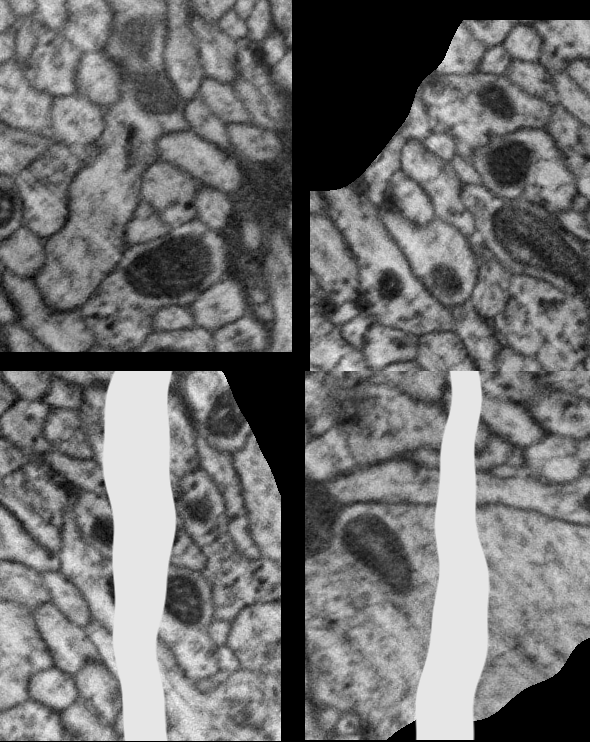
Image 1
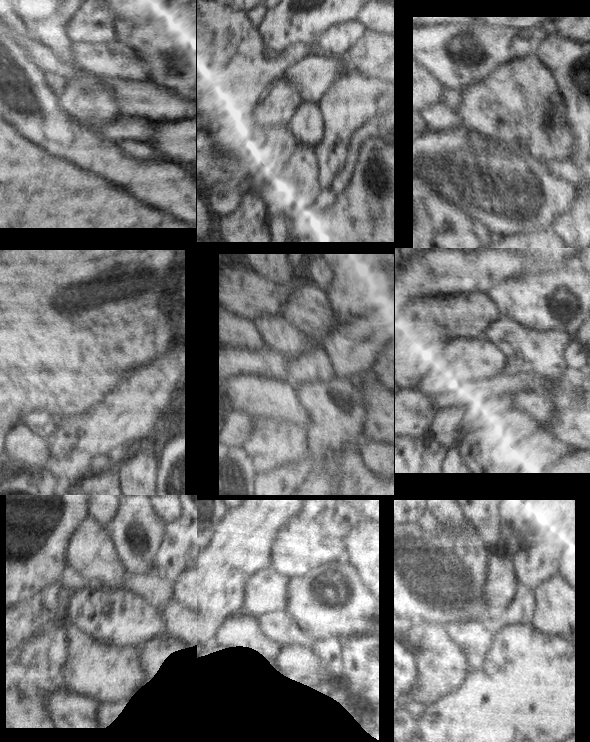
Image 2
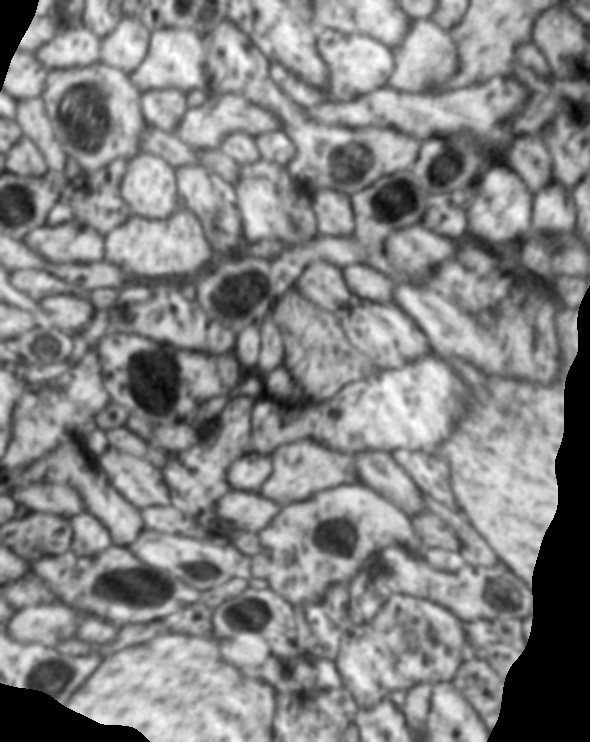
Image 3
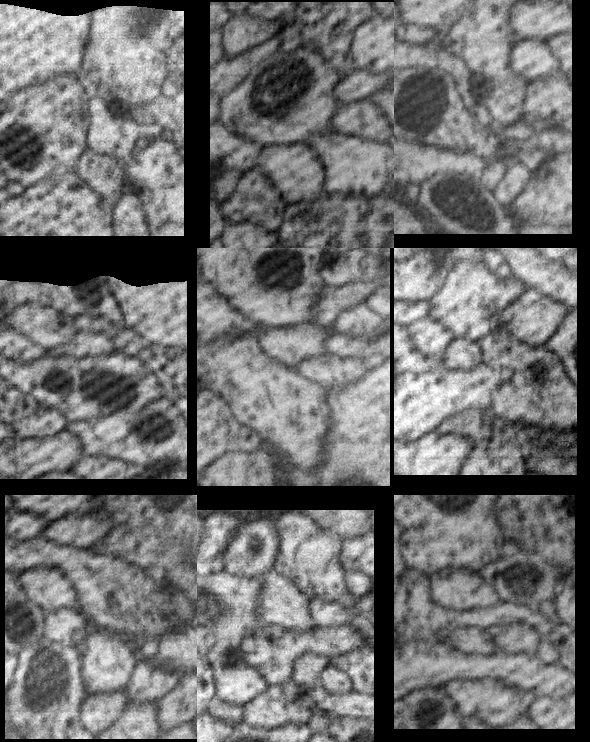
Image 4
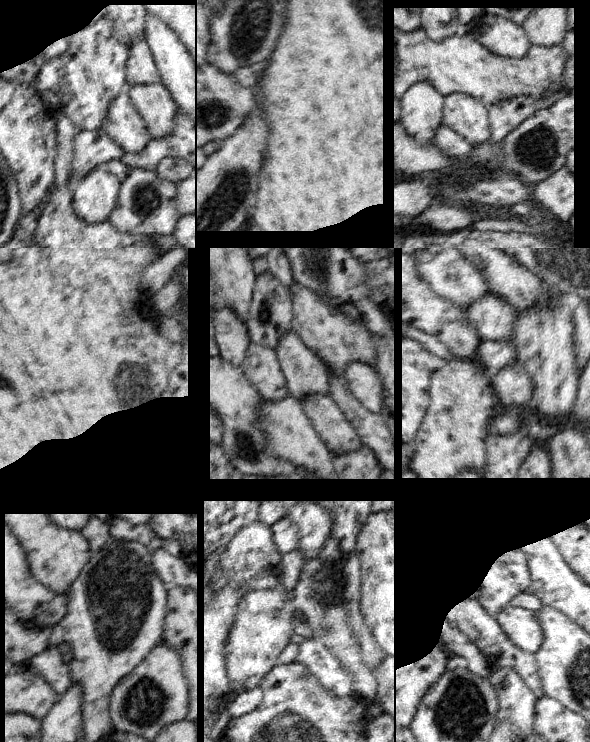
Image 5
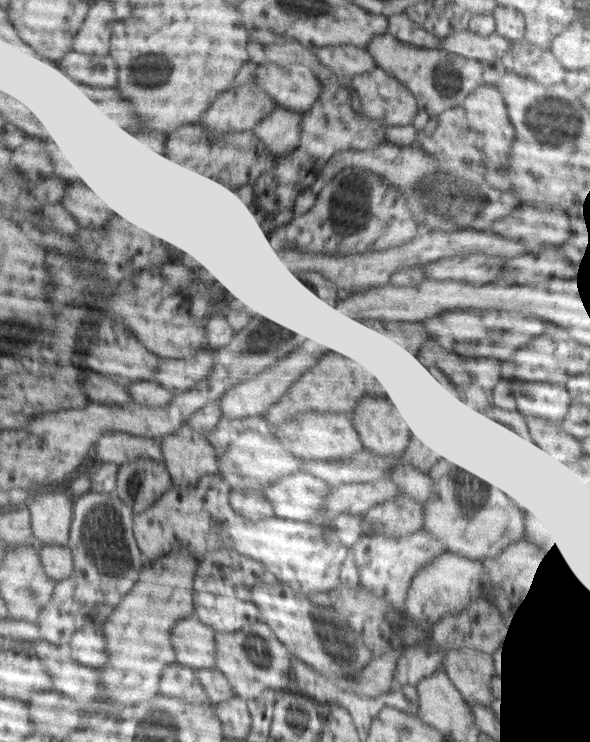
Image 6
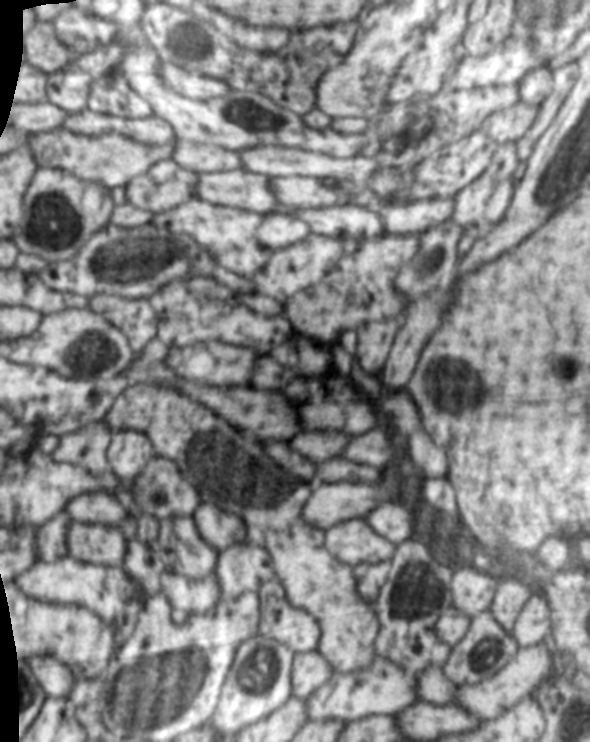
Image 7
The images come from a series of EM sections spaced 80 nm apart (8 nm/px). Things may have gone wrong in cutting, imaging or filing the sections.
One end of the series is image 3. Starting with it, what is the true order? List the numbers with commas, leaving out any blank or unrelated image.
3, 4, 6, 2, 1, 7, 5

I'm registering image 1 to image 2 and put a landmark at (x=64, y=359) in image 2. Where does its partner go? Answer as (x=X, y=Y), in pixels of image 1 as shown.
(x=372, y=644)

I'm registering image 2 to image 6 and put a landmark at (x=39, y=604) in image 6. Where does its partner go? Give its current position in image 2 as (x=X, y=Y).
(x=144, y=547)

